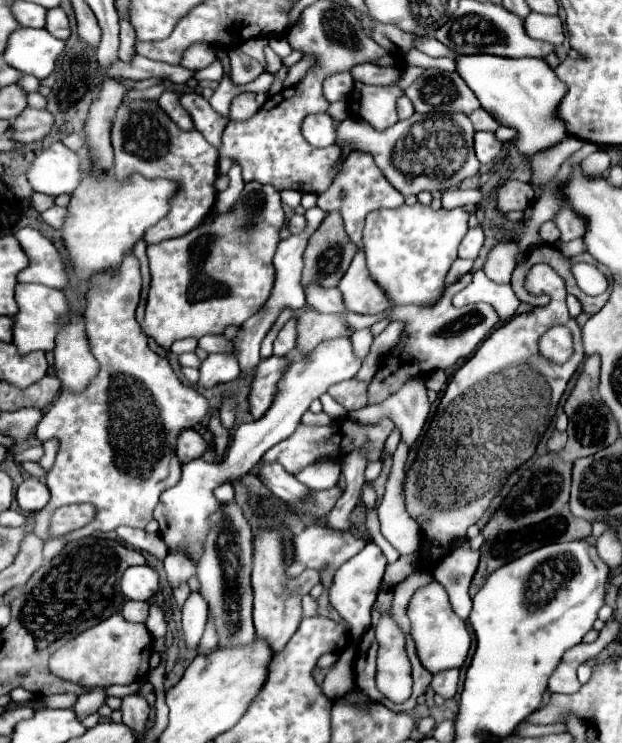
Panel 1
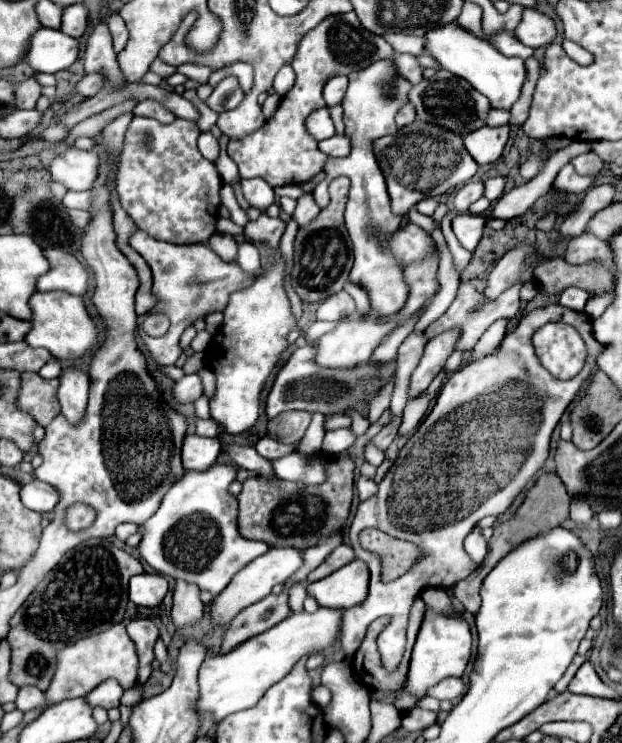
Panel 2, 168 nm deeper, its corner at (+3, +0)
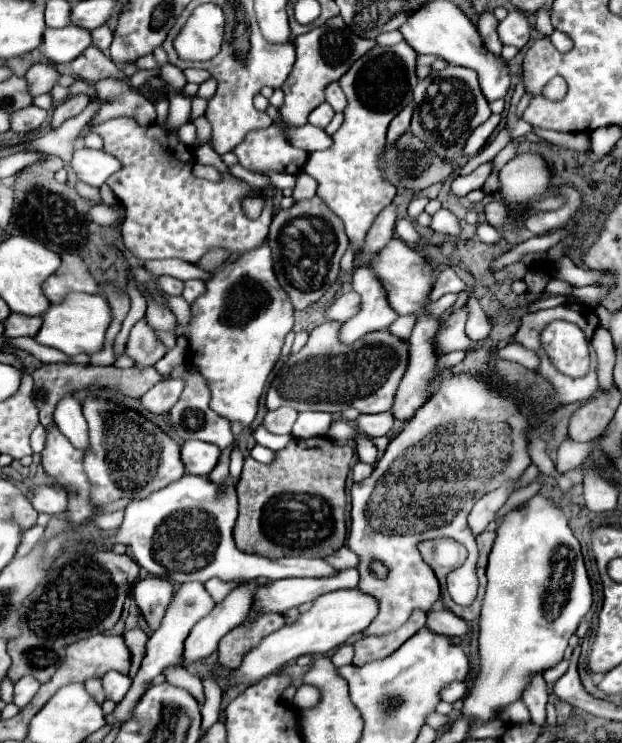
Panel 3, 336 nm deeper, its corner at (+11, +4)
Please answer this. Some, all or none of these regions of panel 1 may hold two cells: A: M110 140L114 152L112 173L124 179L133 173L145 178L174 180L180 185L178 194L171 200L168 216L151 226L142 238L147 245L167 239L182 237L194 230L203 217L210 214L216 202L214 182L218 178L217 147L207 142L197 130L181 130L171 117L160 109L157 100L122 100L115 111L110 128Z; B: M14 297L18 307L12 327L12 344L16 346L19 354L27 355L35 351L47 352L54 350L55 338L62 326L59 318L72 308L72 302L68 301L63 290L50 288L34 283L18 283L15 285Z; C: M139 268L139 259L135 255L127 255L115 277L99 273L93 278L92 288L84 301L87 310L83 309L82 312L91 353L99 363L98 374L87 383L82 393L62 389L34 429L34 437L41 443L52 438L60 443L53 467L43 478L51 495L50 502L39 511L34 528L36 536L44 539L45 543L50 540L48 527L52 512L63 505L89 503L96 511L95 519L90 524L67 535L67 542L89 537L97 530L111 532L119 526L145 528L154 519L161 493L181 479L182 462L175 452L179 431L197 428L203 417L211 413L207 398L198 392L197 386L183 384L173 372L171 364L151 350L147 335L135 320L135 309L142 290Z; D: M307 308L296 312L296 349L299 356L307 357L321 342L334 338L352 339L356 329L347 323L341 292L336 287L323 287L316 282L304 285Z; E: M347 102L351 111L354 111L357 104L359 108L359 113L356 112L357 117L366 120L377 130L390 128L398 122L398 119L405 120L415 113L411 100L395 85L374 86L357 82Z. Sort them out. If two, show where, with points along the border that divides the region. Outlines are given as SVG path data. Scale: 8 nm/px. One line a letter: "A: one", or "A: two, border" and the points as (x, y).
A: one
B: one
C: one
D: two, border (307, 308), (313, 308), (320, 312), (344, 313)
E: two, border (403, 92), (395, 101), (395, 110), (398, 118)

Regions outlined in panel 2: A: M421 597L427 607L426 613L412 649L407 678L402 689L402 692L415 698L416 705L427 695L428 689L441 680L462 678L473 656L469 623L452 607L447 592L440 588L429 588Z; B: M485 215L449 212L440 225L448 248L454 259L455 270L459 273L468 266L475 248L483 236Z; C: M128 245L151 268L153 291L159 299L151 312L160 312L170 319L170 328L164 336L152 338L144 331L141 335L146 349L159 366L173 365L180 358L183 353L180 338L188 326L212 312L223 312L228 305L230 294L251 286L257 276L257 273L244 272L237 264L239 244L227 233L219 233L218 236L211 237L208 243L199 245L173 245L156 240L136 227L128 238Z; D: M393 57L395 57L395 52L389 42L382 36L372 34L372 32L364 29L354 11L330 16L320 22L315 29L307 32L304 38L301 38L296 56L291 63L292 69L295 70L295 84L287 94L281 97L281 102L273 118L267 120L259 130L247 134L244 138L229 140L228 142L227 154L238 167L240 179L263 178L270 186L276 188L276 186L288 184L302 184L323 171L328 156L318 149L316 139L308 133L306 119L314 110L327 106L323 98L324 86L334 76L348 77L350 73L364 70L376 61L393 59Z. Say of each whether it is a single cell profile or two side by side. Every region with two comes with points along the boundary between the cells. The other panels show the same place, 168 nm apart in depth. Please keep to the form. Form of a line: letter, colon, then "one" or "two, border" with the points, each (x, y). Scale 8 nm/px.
A: two, border (427, 607), (442, 614), (451, 615), (457, 613)
B: two, border (453, 212), (450, 218), (451, 229), (457, 240), (472, 253)
C: two, border (208, 243), (209, 247), (221, 259), (228, 262), (235, 261)
D: one

